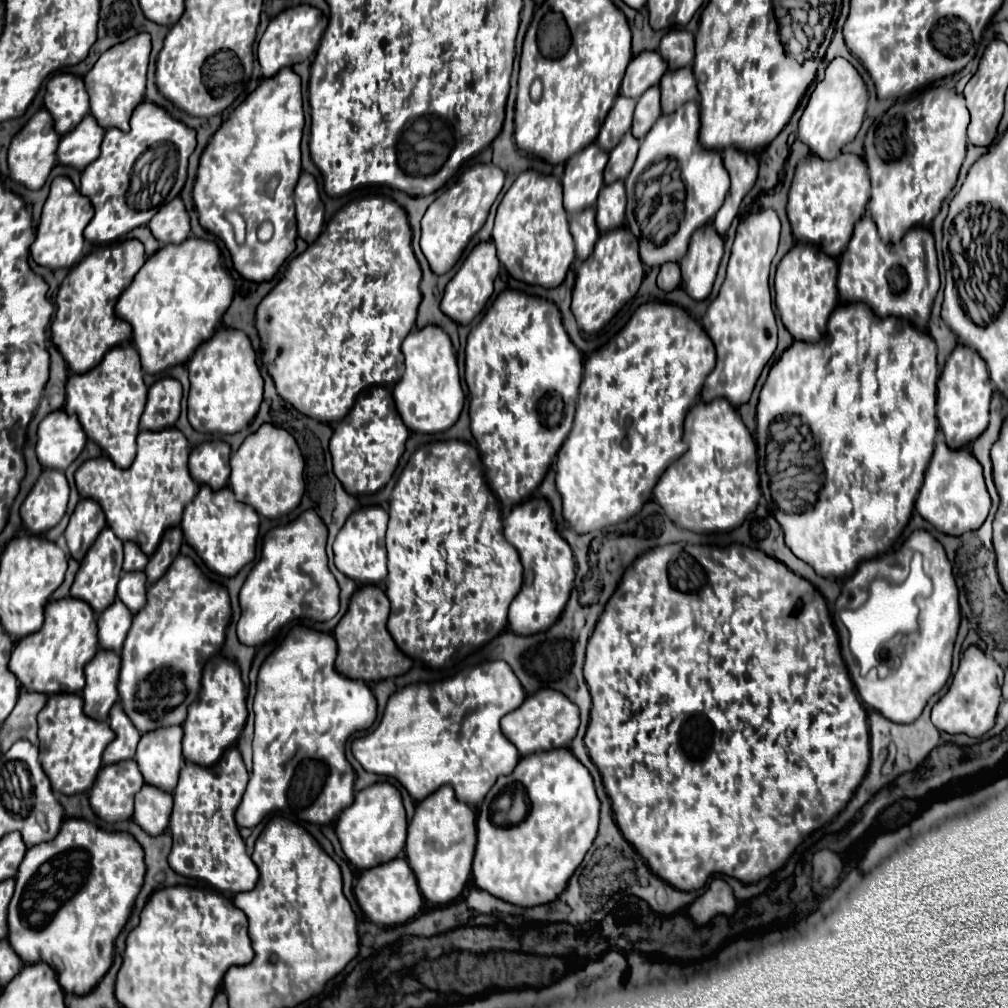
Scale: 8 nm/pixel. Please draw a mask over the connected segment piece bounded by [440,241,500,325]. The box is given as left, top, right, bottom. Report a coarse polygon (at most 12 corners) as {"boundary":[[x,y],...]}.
{"boundary":[[492,241],[478,243],[446,285],[440,309],[468,325],[500,271]]}

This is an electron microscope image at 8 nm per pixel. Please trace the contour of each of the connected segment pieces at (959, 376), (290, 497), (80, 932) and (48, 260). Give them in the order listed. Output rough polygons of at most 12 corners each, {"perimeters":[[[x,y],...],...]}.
{"perimeters":[[[958,345],[938,379],[936,415],[950,449],[984,433],[992,383]],[[270,423],[230,459],[230,489],[276,519],[304,495],[296,439]],[[66,819],[16,875],[8,941],[66,993],[106,975],[144,881],[130,833]],[[68,177],[44,203],[32,259],[70,269],[82,259],[94,217]]]}

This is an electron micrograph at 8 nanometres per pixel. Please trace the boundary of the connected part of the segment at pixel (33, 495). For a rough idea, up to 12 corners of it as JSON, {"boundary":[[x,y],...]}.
{"boundary":[[44,469],[20,507],[24,527],[44,535],[60,523],[68,481]]}

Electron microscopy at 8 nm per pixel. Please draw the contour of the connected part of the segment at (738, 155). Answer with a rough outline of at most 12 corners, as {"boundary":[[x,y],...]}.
{"boundary":[[726,149],[722,161],[730,173],[730,193],[714,217],[726,235],[744,195],[758,177],[752,153]]}

